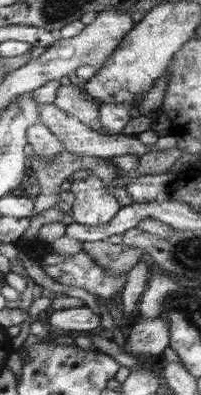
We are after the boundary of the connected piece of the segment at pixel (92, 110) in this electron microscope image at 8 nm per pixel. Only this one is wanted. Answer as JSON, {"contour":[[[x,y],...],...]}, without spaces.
{"contour":[[[60,86],[54,102],[60,109],[76,116],[96,131],[103,131],[99,113],[100,108],[105,104],[104,101],[98,98],[86,99],[76,86]]]}

